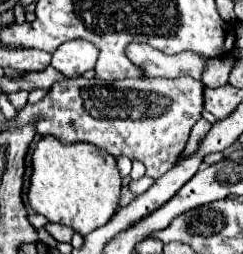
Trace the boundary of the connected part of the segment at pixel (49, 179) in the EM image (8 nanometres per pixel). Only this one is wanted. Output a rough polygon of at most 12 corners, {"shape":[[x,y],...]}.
{"shape":[[43,135],[29,207],[87,235],[113,217],[129,159]]}

